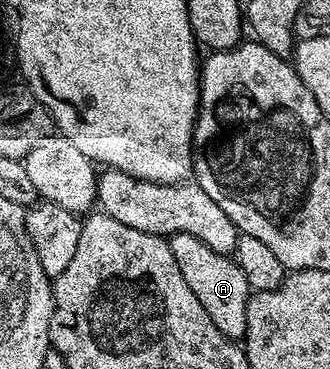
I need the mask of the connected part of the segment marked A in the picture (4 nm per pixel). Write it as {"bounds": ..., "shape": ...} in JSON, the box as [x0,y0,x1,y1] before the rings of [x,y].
{"bounds":[168,234,250,340],"shape":[[[174,234],[168,238],[170,252],[174,252],[174,264],[178,264],[178,272],[190,284],[190,292],[198,296],[198,304],[206,308],[214,326],[222,332],[222,336],[233,340],[243,339],[246,332],[246,308],[250,297],[250,289],[246,275],[235,257],[214,252],[210,244],[202,244],[198,236]]]}

